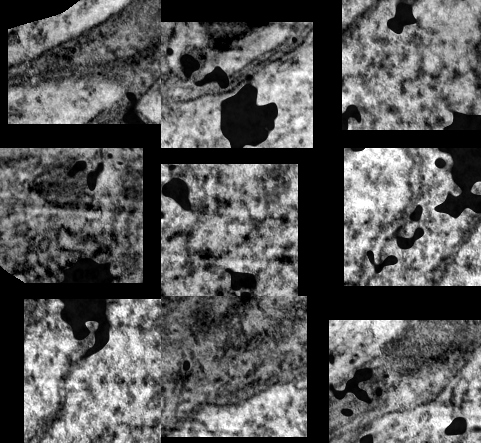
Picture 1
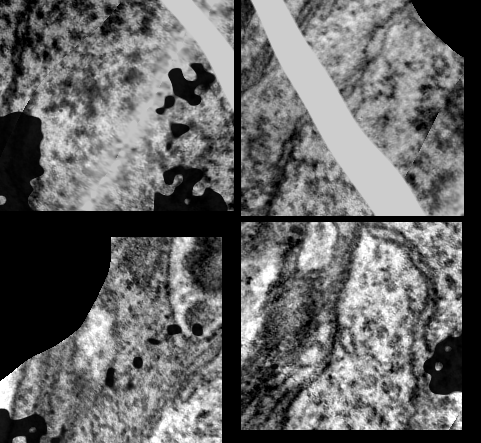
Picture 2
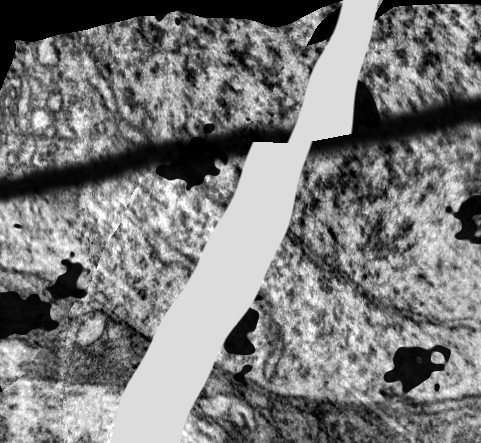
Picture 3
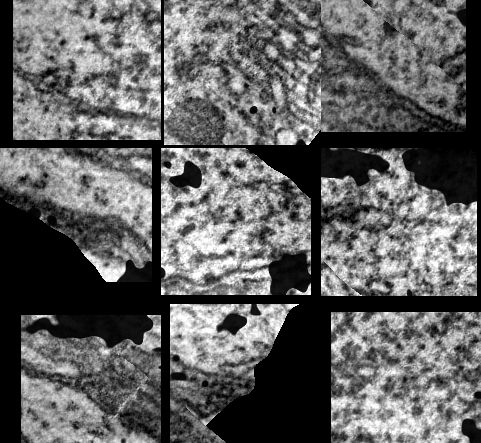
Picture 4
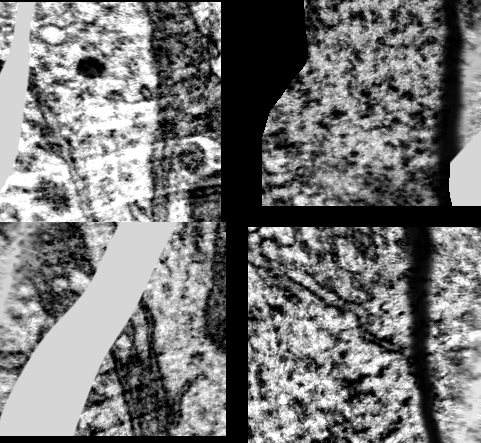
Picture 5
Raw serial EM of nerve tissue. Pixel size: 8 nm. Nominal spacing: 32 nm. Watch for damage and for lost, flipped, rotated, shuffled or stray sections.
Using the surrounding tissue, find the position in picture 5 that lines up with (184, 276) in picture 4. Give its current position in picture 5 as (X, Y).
(355, 330)

